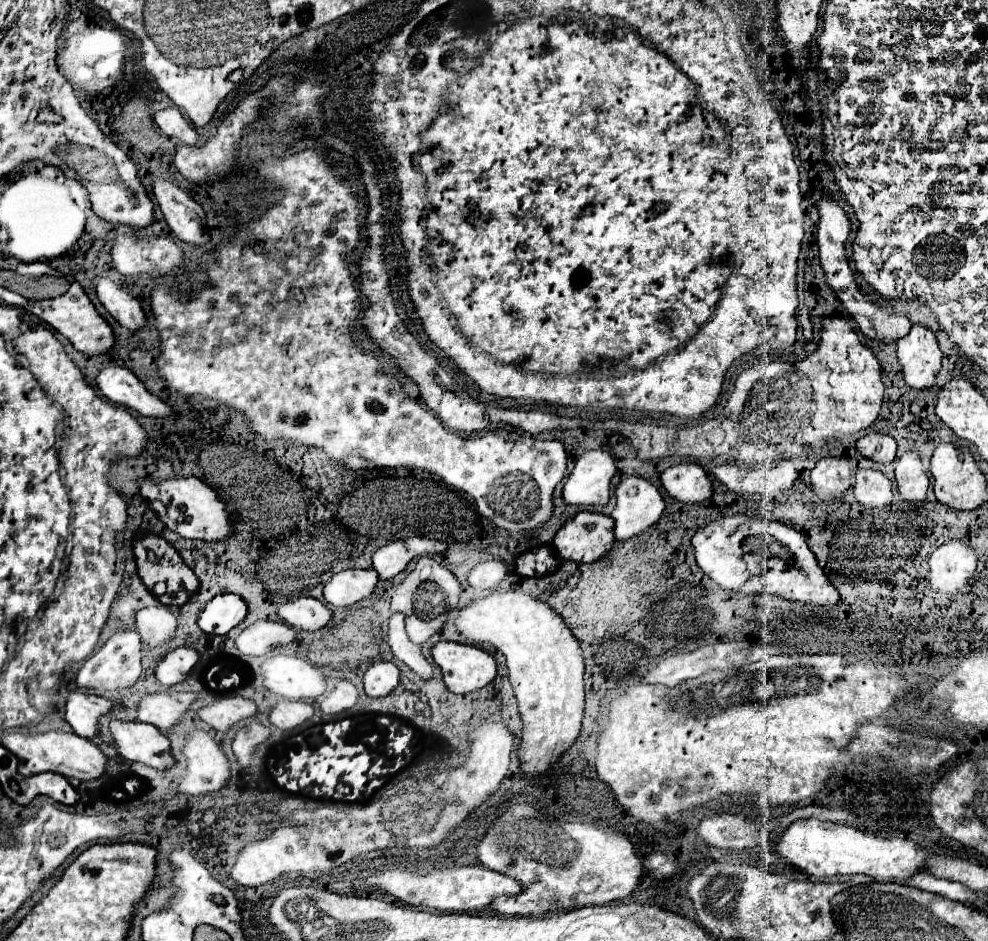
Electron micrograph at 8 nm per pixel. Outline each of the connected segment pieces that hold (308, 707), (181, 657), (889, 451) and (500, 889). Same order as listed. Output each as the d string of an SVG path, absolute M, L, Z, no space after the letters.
M279 702L271 714L269 714L269 720L271 724L275 724L277 728L281 730L291 730L291 728L297 728L301 726L303 722L307 722L311 716L315 714L315 708L313 704L307 704L307 702Z
M175 648L171 650L157 666L157 680L165 686L173 686L179 684L183 680L187 680L191 668L199 662L199 654L191 648Z
M867 434L863 438L857 440L857 452L867 458L867 460L873 460L873 462L883 462L883 464L889 464L895 460L895 450L897 450L897 444L891 436L885 436L885 434Z
M461 866L461 868L439 868L431 874L417 874L417 872L401 872L401 870L385 870L385 872L379 872L375 876L369 876L365 878L365 884L369 888L377 888L377 890L383 890L399 900L403 900L405 904L409 906L417 906L417 908L431 908L431 910L437 910L437 912L473 912L473 910L483 910L483 908L489 908L491 902L499 896L515 896L515 894L521 894L521 884L505 874L499 874L495 870L489 870L485 866Z

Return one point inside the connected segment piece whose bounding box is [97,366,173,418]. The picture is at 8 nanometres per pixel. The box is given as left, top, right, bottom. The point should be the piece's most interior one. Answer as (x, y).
(120, 385)

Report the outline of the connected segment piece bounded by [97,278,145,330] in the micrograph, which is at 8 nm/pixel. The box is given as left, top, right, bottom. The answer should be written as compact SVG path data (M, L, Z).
M99 278L97 294L107 312L125 328L139 330L145 326L145 312L141 304L127 292L123 292L113 280Z

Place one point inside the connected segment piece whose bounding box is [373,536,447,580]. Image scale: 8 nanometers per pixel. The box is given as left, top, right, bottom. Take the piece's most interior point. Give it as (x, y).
(390, 560)

